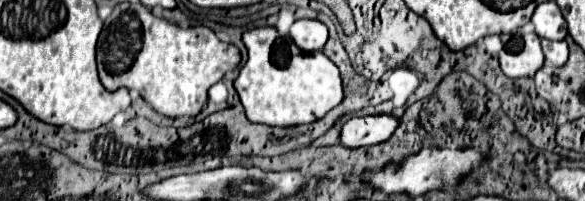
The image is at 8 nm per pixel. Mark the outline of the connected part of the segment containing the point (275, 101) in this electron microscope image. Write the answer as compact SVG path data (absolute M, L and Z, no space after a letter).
M271 26L247 30L243 42L249 58L235 80L235 90L249 122L279 128L311 124L343 100L339 68L323 52L305 54L291 38L281 38Z

